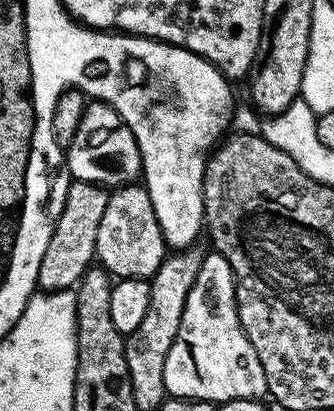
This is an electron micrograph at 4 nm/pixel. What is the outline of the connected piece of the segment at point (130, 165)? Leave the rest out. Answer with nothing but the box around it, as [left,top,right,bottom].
[67,101,142,189]

